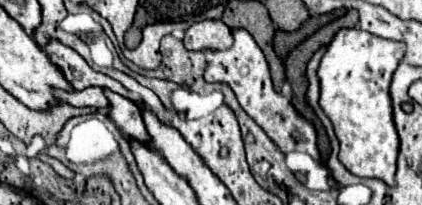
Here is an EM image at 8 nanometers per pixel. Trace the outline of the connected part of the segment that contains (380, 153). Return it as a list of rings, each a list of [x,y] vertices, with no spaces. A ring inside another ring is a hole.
[[[358,27],[336,33],[322,57],[320,107],[330,117],[336,137],[340,139],[340,161],[358,177],[376,177],[388,185],[396,185],[396,157],[400,137],[392,119],[390,81],[404,57],[406,45],[362,31]]]

